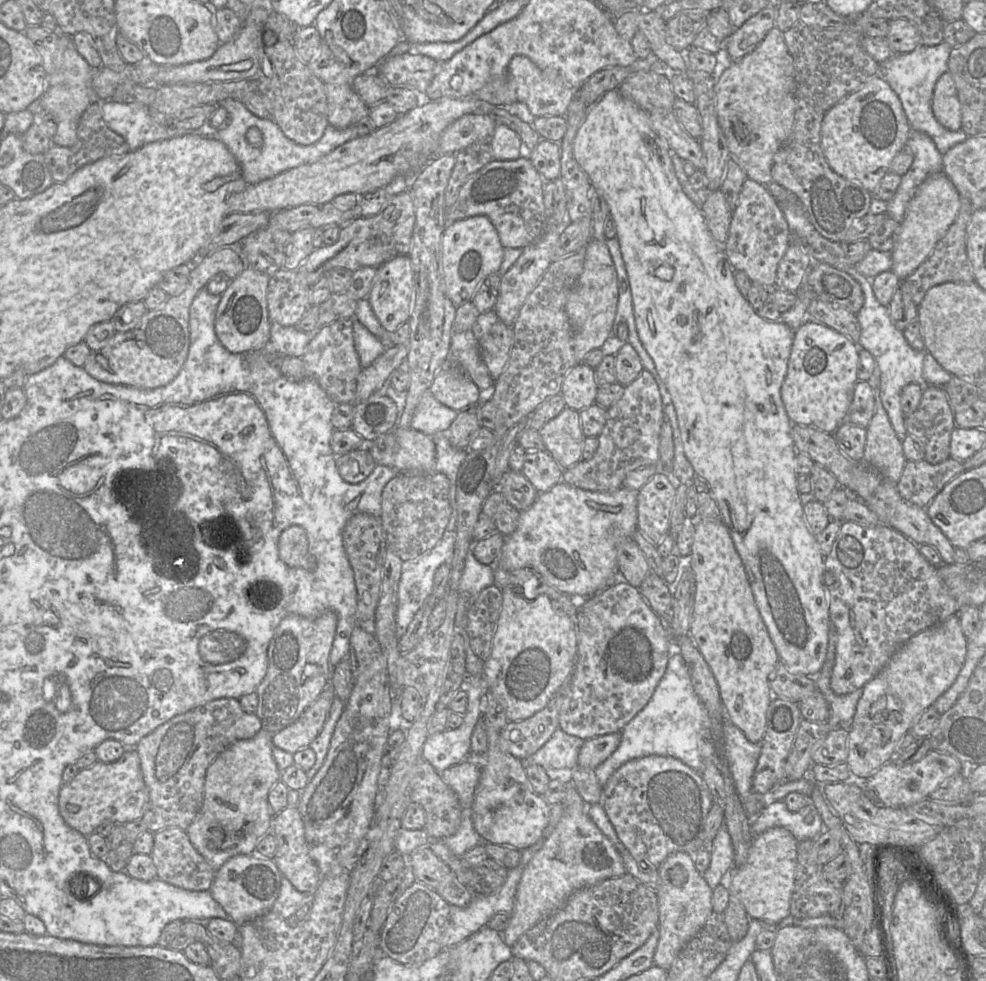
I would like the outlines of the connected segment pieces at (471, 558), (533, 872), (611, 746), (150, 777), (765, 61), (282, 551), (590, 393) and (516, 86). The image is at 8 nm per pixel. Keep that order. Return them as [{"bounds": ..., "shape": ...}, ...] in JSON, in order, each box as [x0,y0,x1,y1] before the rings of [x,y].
[{"bounds":[458,550,495,604],"shape":[[[470,550],[465,559],[465,566],[458,584],[460,594],[469,593],[471,604],[486,587],[495,583],[494,568],[479,562]]]},{"bounds":[502,786,626,947],"shape":[[[574,786],[567,787],[562,807],[561,818],[553,829],[547,831],[530,861],[523,867],[514,909],[502,933],[509,947],[539,921],[558,911],[575,891],[626,873],[619,852],[591,820],[587,804]]]},{"bounds":[578,732,621,770],"shape":[[[614,732],[586,740],[579,752],[578,766],[594,770],[617,749],[621,739],[621,732]]]},{"bounds":[135,698,261,833],"shape":[[[219,698],[174,716],[143,737],[135,749],[140,758],[141,771],[149,792],[149,801],[142,816],[147,830],[153,833],[168,827],[187,830],[201,808],[208,767],[232,743],[253,738],[261,729],[259,717],[255,713],[245,712],[238,699]]]},{"bounds":[714,27,796,186],"shape":[[[773,27],[754,51],[732,62],[718,72],[714,90],[719,125],[725,135],[730,159],[735,161],[748,178],[764,186],[773,182],[771,168],[773,158],[792,132],[796,109],[796,71],[784,39],[784,33]]]},{"bounds":[278,525,316,570],"shape":[[[298,525],[284,529],[278,538],[278,555],[290,567],[312,570],[316,566],[314,557],[308,550],[305,531]]]},{"bounds":[561,363,598,411],"shape":[[[577,363],[565,375],[561,395],[567,407],[581,411],[596,403],[598,387],[594,368]]]},{"bounds":[507,56,577,116],"shape":[[[514,56],[507,71],[507,84],[515,92],[516,101],[525,103],[538,116],[565,116],[577,90],[557,71],[543,71],[526,56]]]}]

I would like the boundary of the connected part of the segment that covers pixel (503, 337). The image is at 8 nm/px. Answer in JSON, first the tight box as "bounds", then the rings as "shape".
{"bounds":[472,309,513,381],"shape":[[[494,309],[480,313],[472,327],[472,332],[478,342],[480,355],[486,364],[494,381],[501,375],[509,360],[513,345],[513,327],[509,327],[498,317]]]}

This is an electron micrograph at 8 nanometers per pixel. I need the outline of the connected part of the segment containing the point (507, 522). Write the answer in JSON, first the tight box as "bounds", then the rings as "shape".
{"bounds":[481,491,521,534],"shape":[[[493,491],[482,504],[481,514],[492,519],[500,533],[511,534],[518,525],[521,511],[510,505],[499,491]]]}

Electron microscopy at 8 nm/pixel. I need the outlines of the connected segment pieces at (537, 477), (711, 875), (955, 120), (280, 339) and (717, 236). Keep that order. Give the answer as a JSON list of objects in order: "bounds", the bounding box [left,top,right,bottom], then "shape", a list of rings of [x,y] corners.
[{"bounds":[521,451,564,492],"shape":[[[527,451],[521,473],[538,492],[545,492],[562,481],[564,469],[544,451]]]},{"bounds":[702,825,734,890],"shape":[[[724,825],[716,834],[709,851],[711,854],[710,865],[702,876],[713,890],[723,878],[727,877],[734,866],[734,849],[730,835]]]},{"bounds":[932,72,962,131],"shape":[[[950,72],[937,80],[932,96],[932,112],[945,128],[956,131],[962,126],[961,106],[954,79]]]},{"bounds":[270,323,312,357],"shape":[[[271,323],[270,346],[279,354],[302,357],[312,339],[312,331],[301,331],[294,326]]]},{"bounds":[700,190,733,243],"shape":[[[720,190],[712,192],[700,209],[713,239],[718,243],[725,243],[733,210],[729,208],[723,193]]]}]

